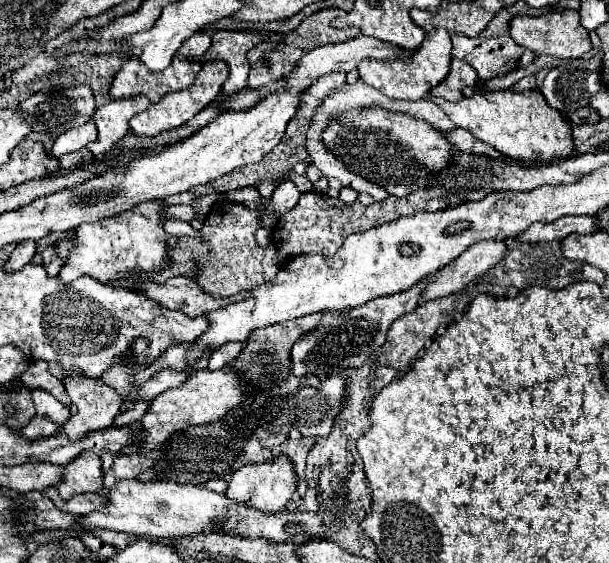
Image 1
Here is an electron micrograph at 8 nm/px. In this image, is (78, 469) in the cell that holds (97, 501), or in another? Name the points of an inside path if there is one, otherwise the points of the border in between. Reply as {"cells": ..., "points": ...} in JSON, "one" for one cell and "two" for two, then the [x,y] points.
{"cells":"two","points":[[56,486],[56,489],[58,490],[60,497],[65,500],[71,499],[74,495],[80,493],[102,493]]}

